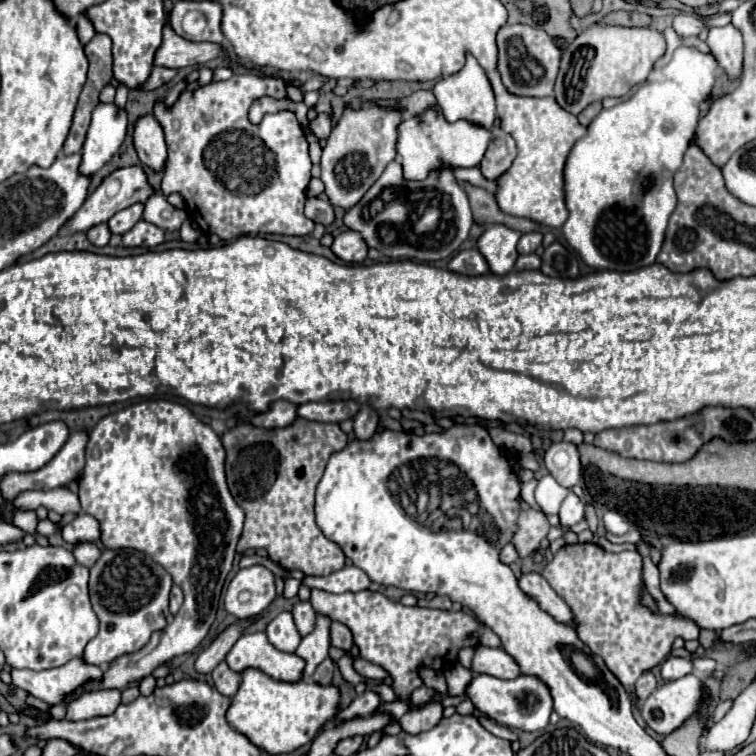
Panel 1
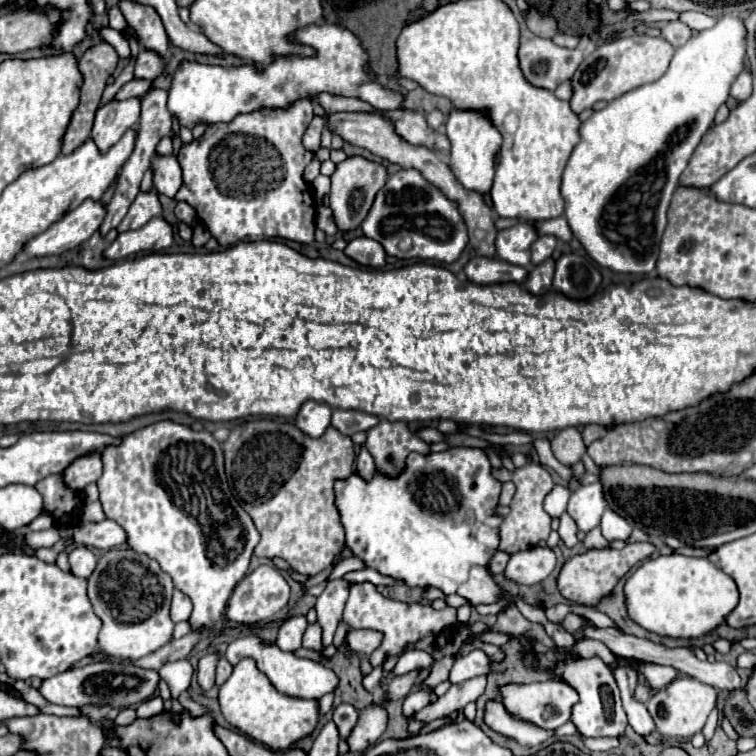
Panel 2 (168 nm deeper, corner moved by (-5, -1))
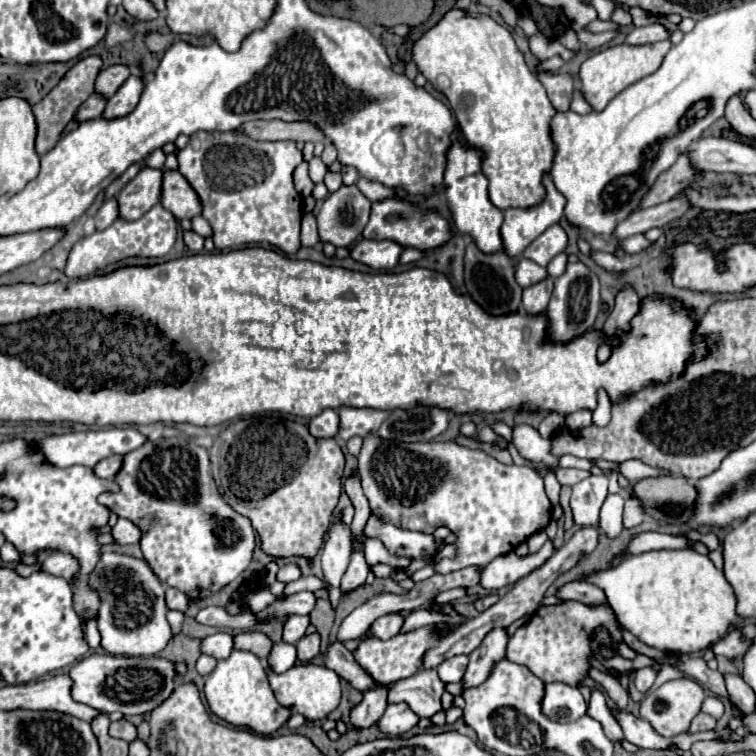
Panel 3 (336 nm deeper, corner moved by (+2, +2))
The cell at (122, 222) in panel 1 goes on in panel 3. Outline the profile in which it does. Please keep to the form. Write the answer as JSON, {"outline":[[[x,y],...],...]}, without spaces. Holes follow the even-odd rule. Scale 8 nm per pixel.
{"outline":[[[142,167],[134,179],[130,179],[118,195],[120,217],[134,221],[160,203],[162,195],[162,169]]]}

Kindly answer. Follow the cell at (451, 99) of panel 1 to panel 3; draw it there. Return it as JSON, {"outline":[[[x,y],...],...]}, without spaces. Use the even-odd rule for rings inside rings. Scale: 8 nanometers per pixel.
{"outline":[[[452,133],[452,147],[448,151],[448,167],[446,167],[446,175],[444,175],[444,185],[446,185],[446,199],[448,199],[448,207],[452,213],[452,221],[456,225],[456,229],[462,235],[468,235],[474,245],[492,255],[492,253],[500,253],[504,251],[502,245],[502,237],[500,237],[500,225],[504,221],[504,213],[492,205],[492,201],[488,199],[488,179],[484,177],[480,165],[482,165],[482,153],[462,145],[460,133]]]}

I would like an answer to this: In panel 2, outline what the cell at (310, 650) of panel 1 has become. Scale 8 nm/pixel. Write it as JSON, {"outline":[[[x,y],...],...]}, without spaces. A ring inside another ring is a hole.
{"outline":[[[333,580],[327,584],[323,594],[317,598],[317,622],[323,628],[323,648],[333,644],[335,630],[343,620],[343,606],[349,596],[349,586],[343,580]]]}

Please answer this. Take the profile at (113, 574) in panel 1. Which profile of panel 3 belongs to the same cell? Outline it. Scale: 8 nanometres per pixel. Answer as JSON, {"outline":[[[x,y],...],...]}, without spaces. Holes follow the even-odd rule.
{"outline":[[[104,553],[90,577],[90,583],[102,597],[98,629],[102,635],[102,647],[110,655],[152,657],[168,645],[172,639],[172,629],[166,621],[164,589],[146,561],[118,553]]]}

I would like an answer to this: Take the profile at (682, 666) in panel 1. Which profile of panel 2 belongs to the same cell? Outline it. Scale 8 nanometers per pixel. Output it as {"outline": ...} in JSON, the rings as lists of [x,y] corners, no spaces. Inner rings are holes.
{"outline":[[[641,664],[639,672],[645,674],[647,684],[653,690],[661,690],[667,684],[671,684],[677,678],[677,670],[671,666],[659,666],[659,664]]]}

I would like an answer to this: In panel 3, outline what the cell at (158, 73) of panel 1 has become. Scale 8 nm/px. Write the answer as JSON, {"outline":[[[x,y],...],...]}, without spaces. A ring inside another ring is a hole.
{"outline":[[[92,93],[76,111],[74,119],[76,121],[88,121],[88,119],[98,119],[102,117],[102,111],[104,111],[104,105],[106,105],[106,99],[100,97],[98,93]]]}

